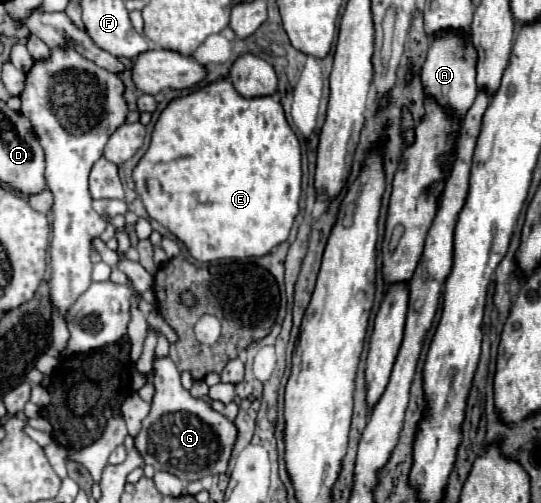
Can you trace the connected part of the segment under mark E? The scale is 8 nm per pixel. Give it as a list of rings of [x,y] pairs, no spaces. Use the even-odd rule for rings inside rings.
[[[241,54],[233,62],[233,66],[229,70],[229,78],[215,80],[215,82],[203,86],[203,88],[193,90],[191,94],[185,94],[185,96],[179,96],[179,98],[171,100],[167,104],[167,108],[161,112],[161,116],[159,116],[155,128],[153,128],[151,144],[149,144],[147,152],[143,154],[143,158],[139,160],[139,164],[133,170],[135,192],[143,200],[147,214],[153,220],[157,220],[159,224],[163,224],[165,228],[169,228],[187,246],[189,254],[195,260],[199,260],[199,262],[211,262],[211,260],[223,260],[223,258],[249,258],[249,256],[265,256],[265,254],[269,254],[269,252],[275,250],[277,244],[287,240],[289,230],[291,230],[291,226],[295,222],[295,216],[299,212],[299,198],[301,198],[301,146],[299,146],[299,140],[297,140],[295,132],[287,124],[287,118],[285,118],[281,102],[273,100],[273,96],[271,96],[271,94],[277,92],[277,76],[275,76],[273,66],[269,62],[265,62],[263,58],[257,58],[253,54]]]

